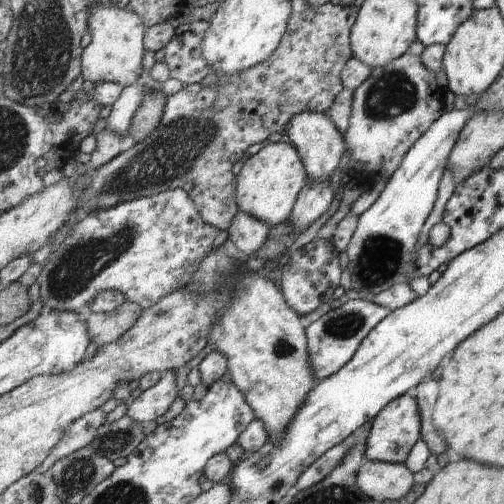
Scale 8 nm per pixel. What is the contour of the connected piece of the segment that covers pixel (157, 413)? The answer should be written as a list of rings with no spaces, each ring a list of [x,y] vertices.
[[[172,371],[162,373],[161,380],[149,390],[142,391],[127,410],[134,422],[145,425],[161,418],[175,400],[179,400],[178,375]]]

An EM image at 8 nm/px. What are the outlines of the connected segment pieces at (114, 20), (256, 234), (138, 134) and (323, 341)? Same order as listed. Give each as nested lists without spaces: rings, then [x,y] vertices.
[[[115,4],[97,5],[92,8],[89,19],[91,42],[84,48],[82,57],[82,76],[85,82],[95,85],[101,83],[121,83],[127,88],[137,85],[143,74],[145,56],[146,26],[143,19],[128,6],[121,8]]]
[[[238,210],[226,233],[229,242],[234,244],[239,252],[249,256],[256,253],[256,250],[263,244],[268,235],[268,227],[265,221],[260,221]]]
[[[150,90],[132,118],[129,134],[135,143],[140,143],[151,134],[162,121],[169,96],[162,91]]]
[[[348,300],[334,309],[323,309],[318,318],[304,328],[308,361],[314,382],[336,373],[353,355],[367,333],[391,311],[388,308],[364,301]]]

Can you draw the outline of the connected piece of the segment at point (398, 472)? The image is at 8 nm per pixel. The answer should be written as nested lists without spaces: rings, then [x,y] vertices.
[[[367,459],[360,463],[355,482],[357,488],[376,503],[403,497],[414,483],[412,472],[403,463],[391,464]]]

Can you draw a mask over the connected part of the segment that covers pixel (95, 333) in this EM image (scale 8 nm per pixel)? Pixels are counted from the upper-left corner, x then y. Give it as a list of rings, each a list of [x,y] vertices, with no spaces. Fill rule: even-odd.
[[[127,299],[113,312],[92,312],[86,320],[90,339],[97,344],[98,349],[110,342],[118,341],[135,326],[145,311],[139,303]]]

